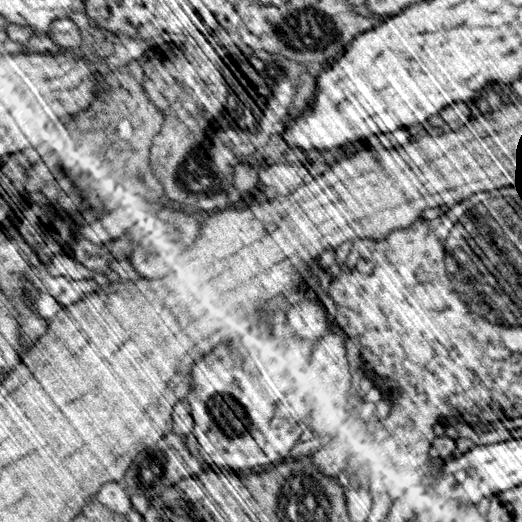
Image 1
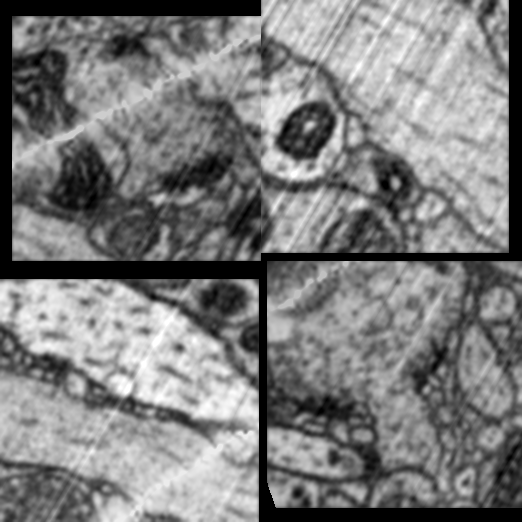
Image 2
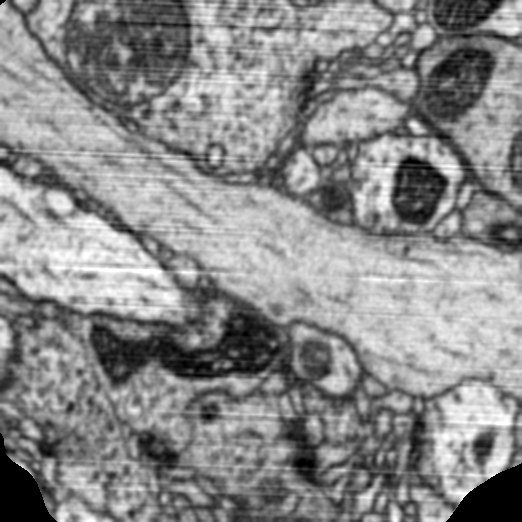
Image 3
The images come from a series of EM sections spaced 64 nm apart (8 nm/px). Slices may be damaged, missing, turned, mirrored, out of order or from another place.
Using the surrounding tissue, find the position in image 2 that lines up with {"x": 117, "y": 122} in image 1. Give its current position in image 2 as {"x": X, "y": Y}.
{"x": 159, "y": 123}

